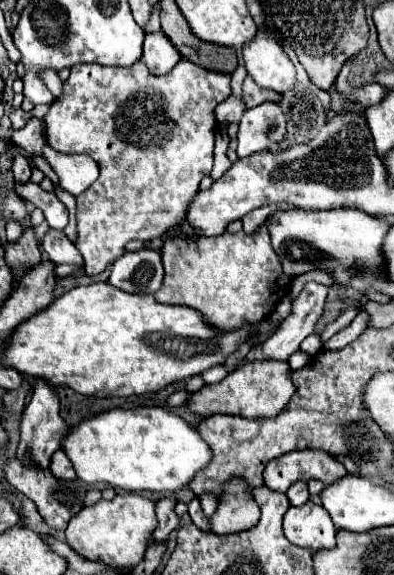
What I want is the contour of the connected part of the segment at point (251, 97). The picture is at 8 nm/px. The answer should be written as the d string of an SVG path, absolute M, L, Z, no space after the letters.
M249 76L245 78L245 82L243 82L243 102L247 104L247 108L263 104L263 102L279 102L279 100L281 100L279 92L259 88Z

